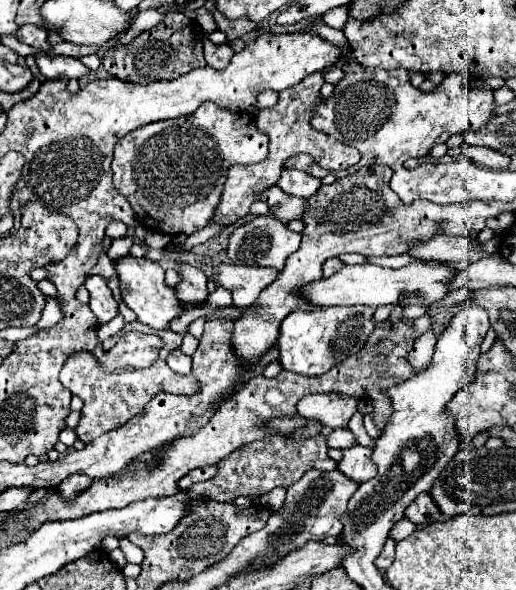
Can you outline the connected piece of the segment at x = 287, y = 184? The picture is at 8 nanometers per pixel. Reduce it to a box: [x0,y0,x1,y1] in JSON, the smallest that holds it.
[277,168,321,198]

